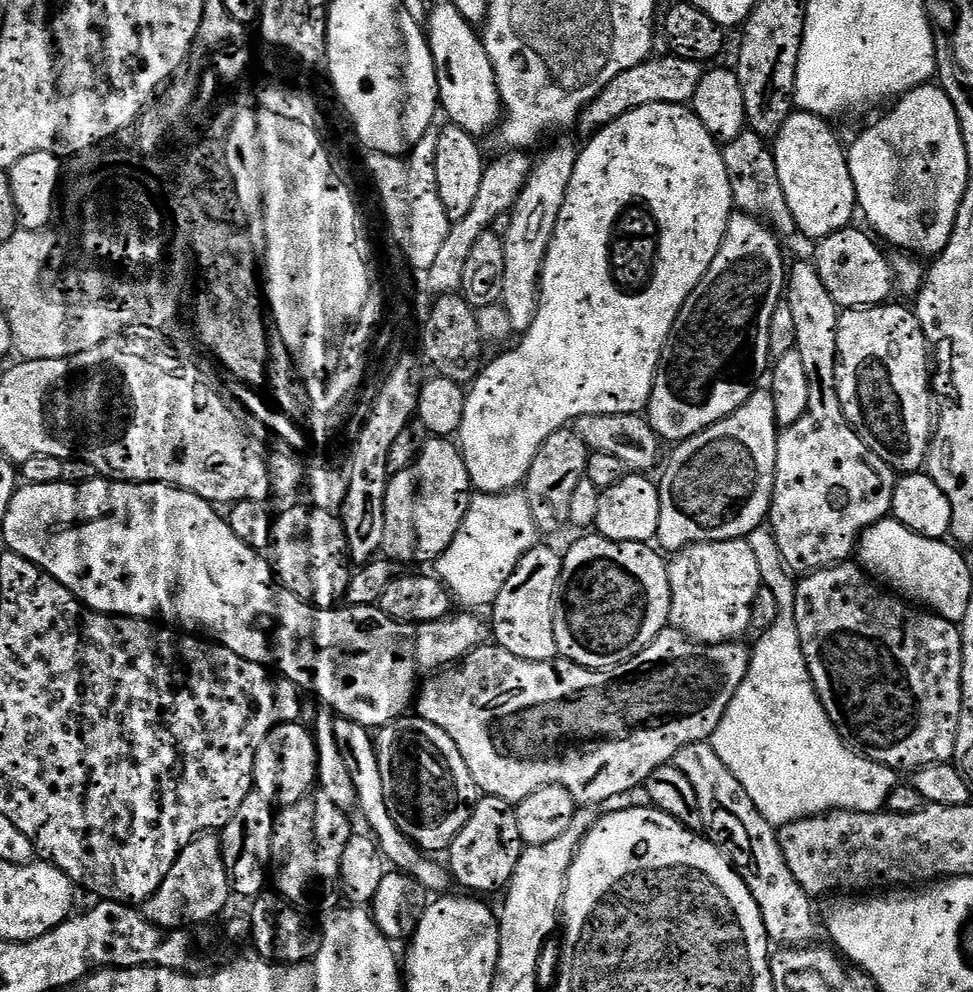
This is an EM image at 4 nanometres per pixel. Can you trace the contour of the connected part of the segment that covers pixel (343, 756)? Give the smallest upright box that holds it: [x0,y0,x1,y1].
[335,719,436,890]

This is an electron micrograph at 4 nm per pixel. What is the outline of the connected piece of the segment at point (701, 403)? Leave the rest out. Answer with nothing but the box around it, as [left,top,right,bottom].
[646,210,786,441]

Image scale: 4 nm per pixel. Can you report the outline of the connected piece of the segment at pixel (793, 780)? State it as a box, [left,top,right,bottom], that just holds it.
[710,527,897,826]

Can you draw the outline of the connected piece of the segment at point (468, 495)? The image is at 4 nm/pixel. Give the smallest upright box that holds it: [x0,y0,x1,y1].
[382,438,474,561]

